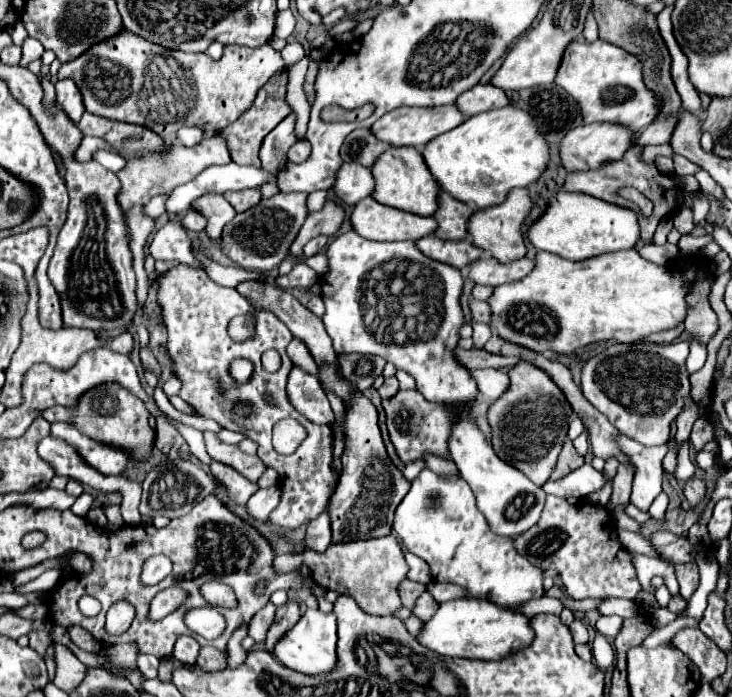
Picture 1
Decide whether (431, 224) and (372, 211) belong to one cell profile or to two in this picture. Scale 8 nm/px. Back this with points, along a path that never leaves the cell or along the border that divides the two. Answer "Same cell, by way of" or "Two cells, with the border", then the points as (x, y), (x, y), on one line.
Same cell, by way of (399, 231)

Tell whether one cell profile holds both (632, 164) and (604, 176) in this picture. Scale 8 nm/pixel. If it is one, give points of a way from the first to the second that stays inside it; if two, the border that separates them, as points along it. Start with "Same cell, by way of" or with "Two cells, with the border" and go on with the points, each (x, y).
Same cell, by way of (630, 170)

